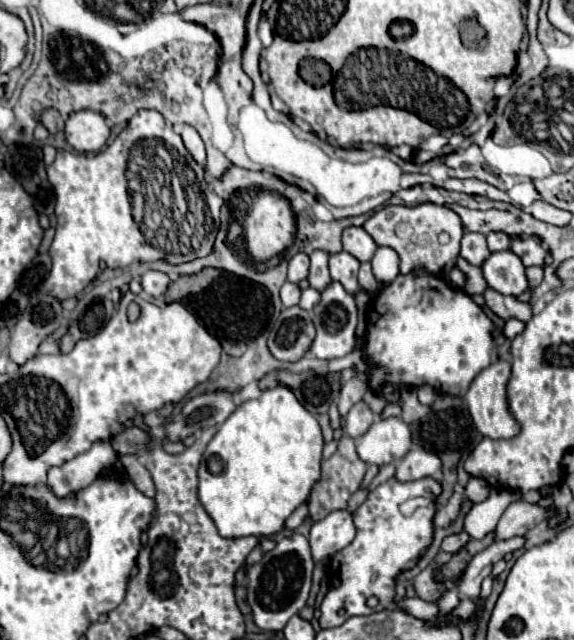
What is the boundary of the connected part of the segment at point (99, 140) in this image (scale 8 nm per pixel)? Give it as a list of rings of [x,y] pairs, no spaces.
[[[92,110],[70,114],[64,132],[68,144],[78,152],[96,152],[106,144],[110,136],[110,128],[106,126],[104,116]]]

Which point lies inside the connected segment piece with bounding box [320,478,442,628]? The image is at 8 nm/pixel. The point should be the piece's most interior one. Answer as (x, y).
(387, 543)

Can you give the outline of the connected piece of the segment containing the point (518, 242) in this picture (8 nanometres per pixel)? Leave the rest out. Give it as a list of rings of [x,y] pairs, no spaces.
[[[514,238],[510,250],[522,260],[524,266],[544,266],[546,250],[542,248],[540,238]]]

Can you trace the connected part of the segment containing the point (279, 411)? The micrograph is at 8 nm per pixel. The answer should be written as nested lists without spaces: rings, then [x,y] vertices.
[[[276,386],[266,390],[262,398],[248,400],[232,412],[218,428],[212,442],[206,446],[200,464],[200,502],[214,520],[220,536],[272,536],[282,530],[284,520],[308,500],[312,486],[320,478],[322,460],[322,430],[316,418],[292,396],[290,388]]]

